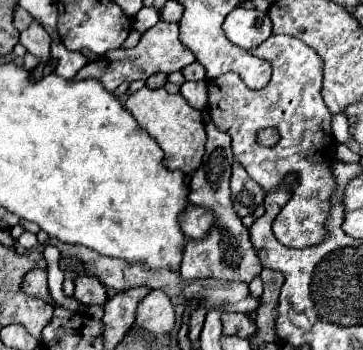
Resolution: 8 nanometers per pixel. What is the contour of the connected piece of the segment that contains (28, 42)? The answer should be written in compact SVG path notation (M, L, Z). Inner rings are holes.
M32 21L32 25L20 33L20 43L42 61L50 59L50 35L38 21Z

